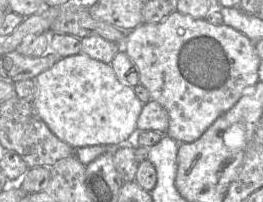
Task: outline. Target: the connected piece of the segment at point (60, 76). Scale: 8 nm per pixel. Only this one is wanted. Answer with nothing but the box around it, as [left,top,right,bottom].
[34,52,144,149]

